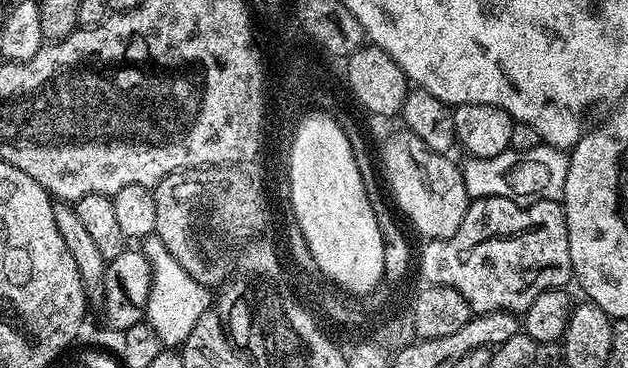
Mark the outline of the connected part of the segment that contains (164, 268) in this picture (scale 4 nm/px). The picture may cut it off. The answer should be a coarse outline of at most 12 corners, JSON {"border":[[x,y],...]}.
{"border":[[156,235],[144,315],[163,346],[187,339],[211,308],[209,288],[188,275]]}

